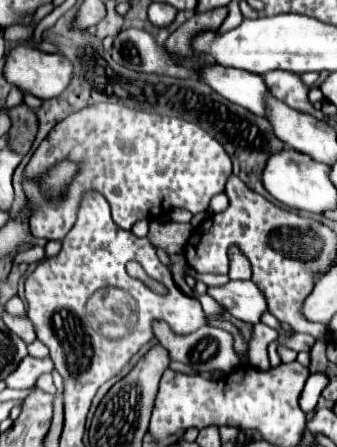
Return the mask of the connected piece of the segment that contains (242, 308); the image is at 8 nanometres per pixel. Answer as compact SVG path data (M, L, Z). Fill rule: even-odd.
M229 281L219 287L207 287L207 295L233 317L252 325L260 322L261 315L267 311L263 293L251 281Z

